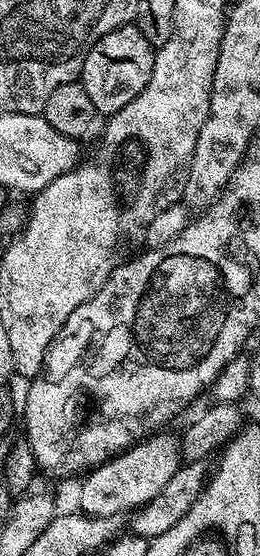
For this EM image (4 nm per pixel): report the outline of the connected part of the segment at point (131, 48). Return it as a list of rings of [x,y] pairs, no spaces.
[[[132,23],[102,35],[98,43],[90,46],[78,81],[84,86],[86,95],[90,95],[90,103],[94,103],[97,114],[111,115],[122,111],[122,107],[146,87],[155,58],[153,45]]]

